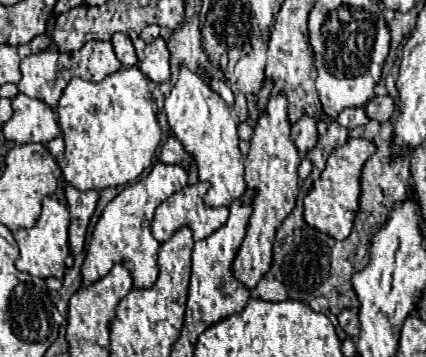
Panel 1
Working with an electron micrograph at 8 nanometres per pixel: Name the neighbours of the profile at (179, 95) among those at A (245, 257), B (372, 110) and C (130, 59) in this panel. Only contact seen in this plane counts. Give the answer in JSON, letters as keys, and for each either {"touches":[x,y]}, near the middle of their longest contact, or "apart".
{"A":{"touches":[244,173]},"B":"apart","C":"apart"}

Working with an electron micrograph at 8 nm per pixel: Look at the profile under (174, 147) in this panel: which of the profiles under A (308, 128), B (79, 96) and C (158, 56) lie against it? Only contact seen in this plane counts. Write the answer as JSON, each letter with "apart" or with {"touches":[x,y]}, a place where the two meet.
{"A":"apart","B":{"touches":[158,148]},"C":"apart"}

